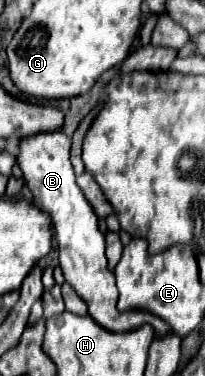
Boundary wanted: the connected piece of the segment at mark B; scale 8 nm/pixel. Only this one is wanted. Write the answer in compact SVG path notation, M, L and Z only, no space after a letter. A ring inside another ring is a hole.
M62 130L40 132L22 138L16 162L24 172L26 186L30 188L36 206L42 208L52 220L64 278L88 302L88 314L108 330L134 330L136 326L150 324L154 326L156 336L172 332L166 322L150 312L130 309L124 314L116 308L118 290L114 284L114 274L106 266L108 262L104 254L104 234L98 230L98 216L94 214L92 206L88 206L88 200L76 184L76 176L70 164L70 138L62 134Z

